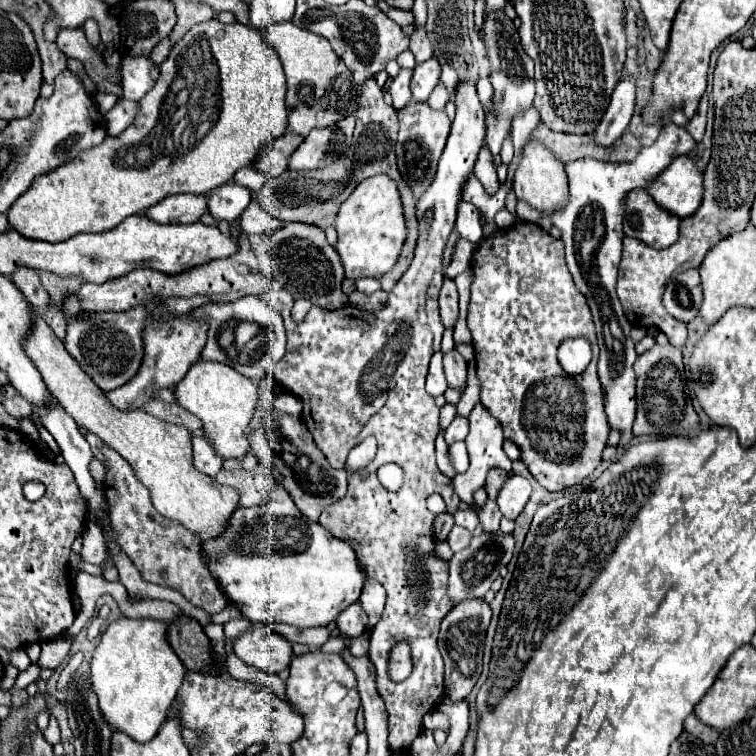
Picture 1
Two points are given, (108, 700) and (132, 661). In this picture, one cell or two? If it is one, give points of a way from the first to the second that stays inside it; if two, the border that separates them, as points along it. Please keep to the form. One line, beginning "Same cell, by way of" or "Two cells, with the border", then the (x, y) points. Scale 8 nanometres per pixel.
Same cell, by way of (108, 690), (124, 678)

